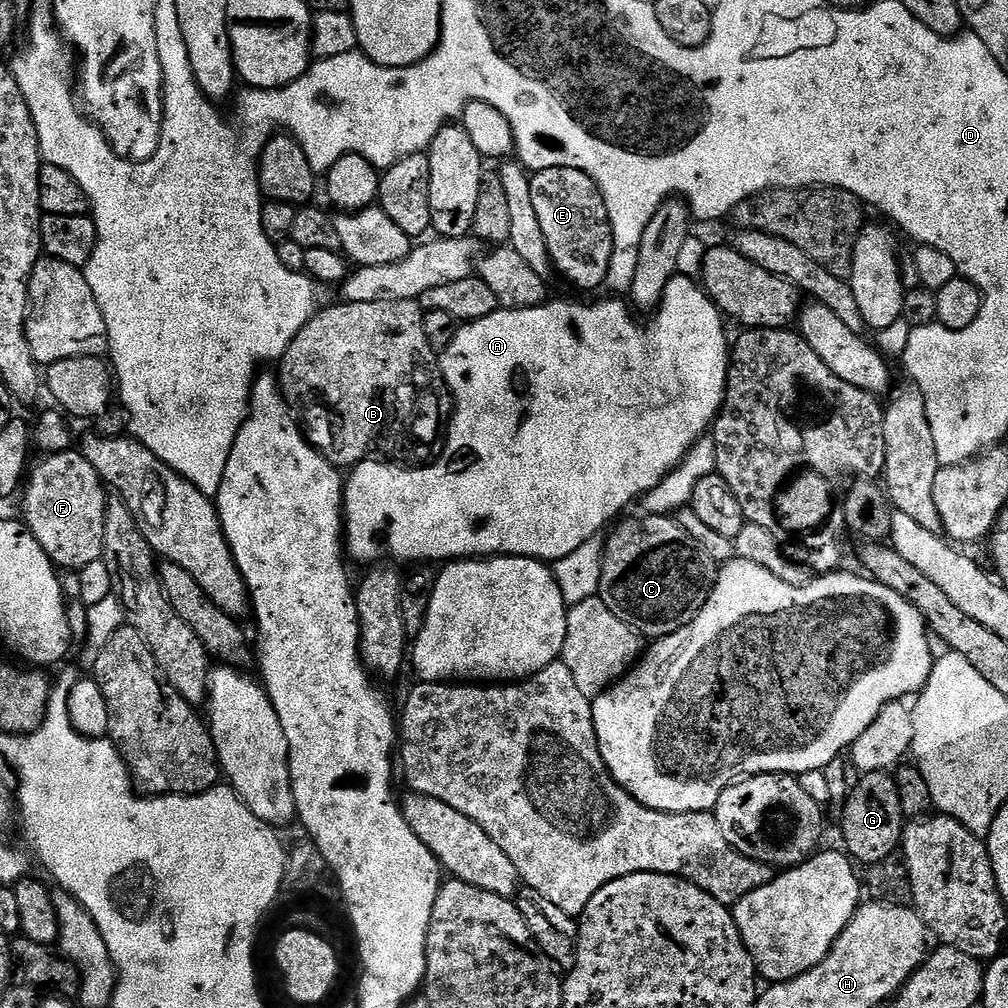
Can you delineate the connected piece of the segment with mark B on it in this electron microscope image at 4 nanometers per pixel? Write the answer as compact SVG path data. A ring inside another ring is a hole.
M416 300L339 303L332 304L329 308L321 307L316 315L310 318L310 322L306 322L306 326L302 326L302 330L296 335L294 342L290 342L286 354L279 360L278 368L285 372L284 380L282 376L279 381L280 393L298 413L309 444L321 456L325 456L329 462L336 465L337 469L348 470L364 460L364 452L368 452L368 448L372 448L372 444L376 444L376 440L380 440L380 436L396 436L401 444L406 444L408 437L416 431L416 424L414 424L416 414L419 414L421 422L424 423L421 424L422 430L427 437L433 438L437 434L437 429L445 429L447 420L442 417L445 409L442 405L444 405L444 392L447 388L440 388L440 384L444 380L436 380L436 376L440 372L438 352L432 349L432 344L428 341L428 332L424 329L426 313Z

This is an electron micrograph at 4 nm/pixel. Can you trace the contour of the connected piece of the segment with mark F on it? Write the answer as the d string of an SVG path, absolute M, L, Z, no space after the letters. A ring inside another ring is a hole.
M76 450L53 452L31 465L22 488L23 523L38 538L38 546L60 570L79 570L104 554L104 523L109 493L99 474Z

